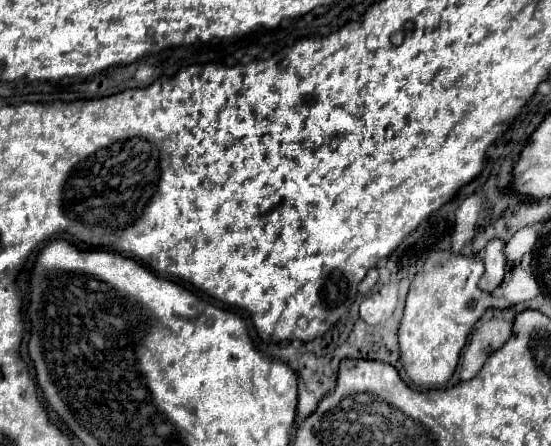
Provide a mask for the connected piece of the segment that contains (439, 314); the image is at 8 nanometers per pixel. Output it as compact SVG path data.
M437 250L425 260L423 270L413 278L399 326L399 350L403 368L417 386L435 388L453 376L469 332L483 312L495 306L495 298L479 288L481 274L483 262L475 256Z

